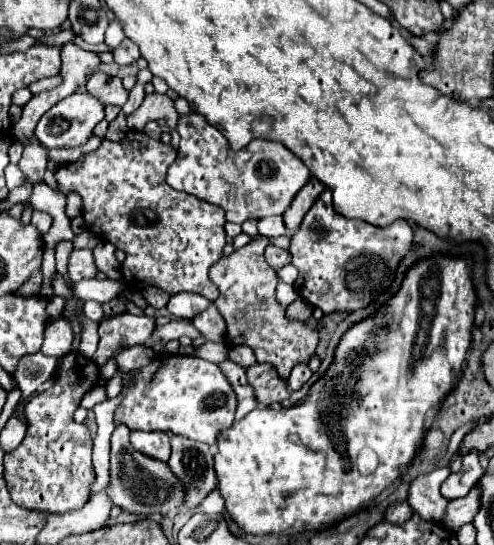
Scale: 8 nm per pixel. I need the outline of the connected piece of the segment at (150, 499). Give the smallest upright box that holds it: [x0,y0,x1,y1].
[108,424,186,516]

